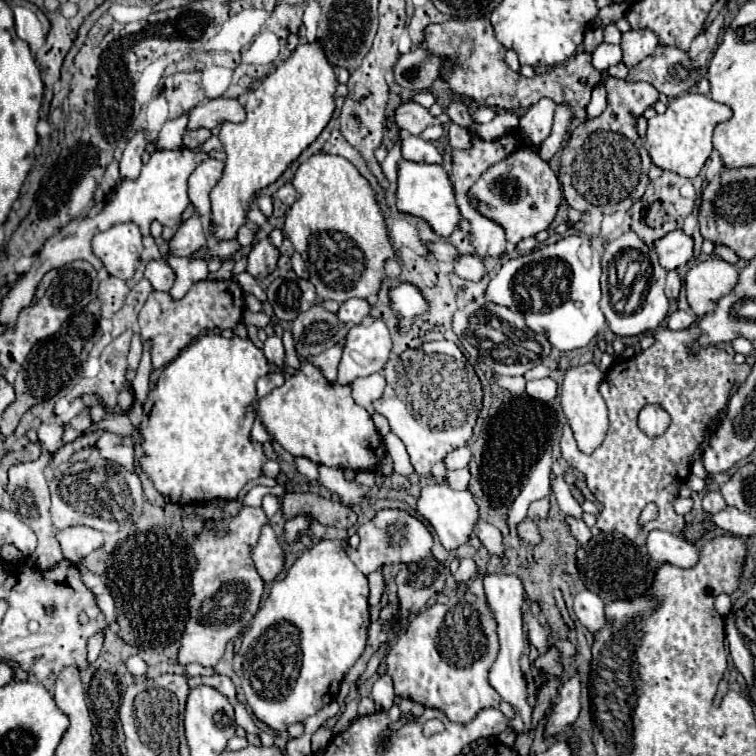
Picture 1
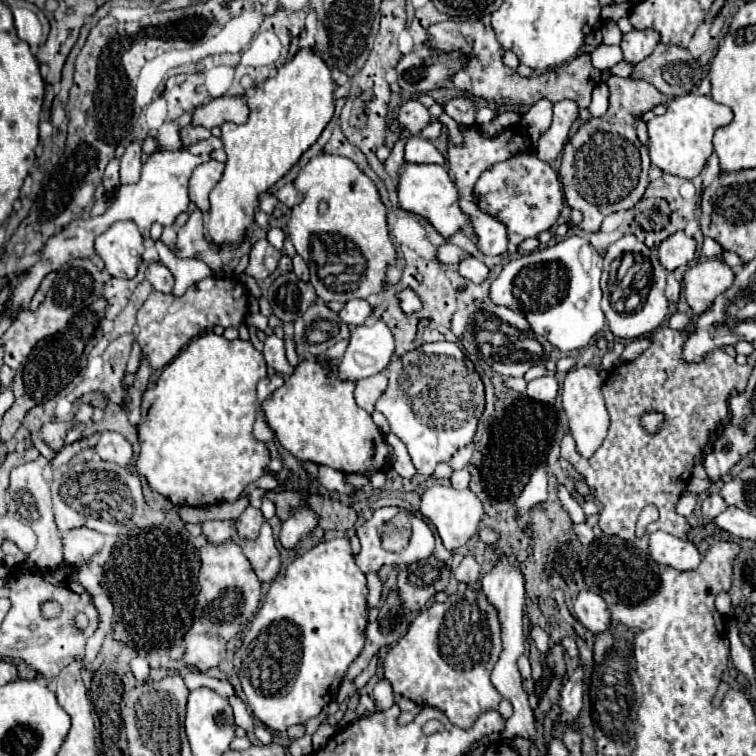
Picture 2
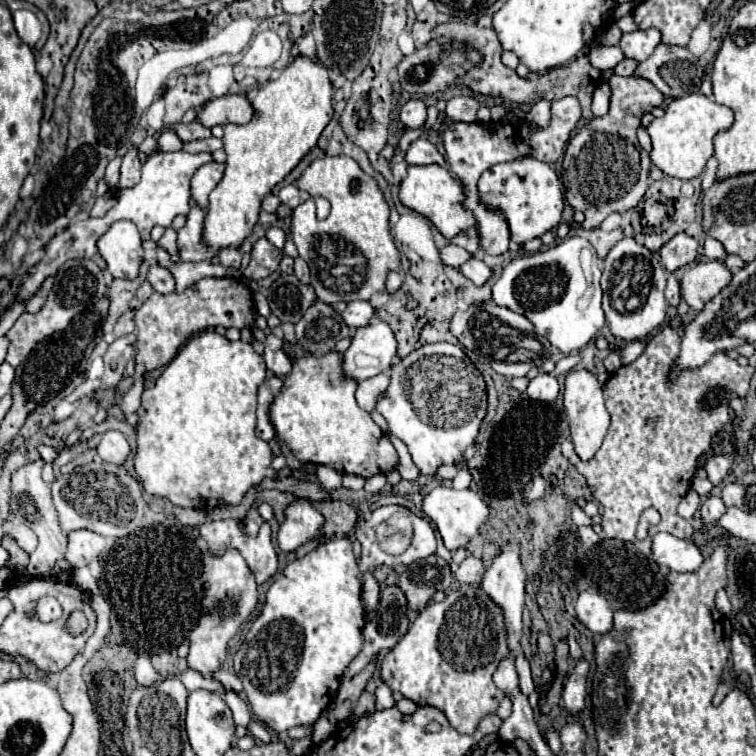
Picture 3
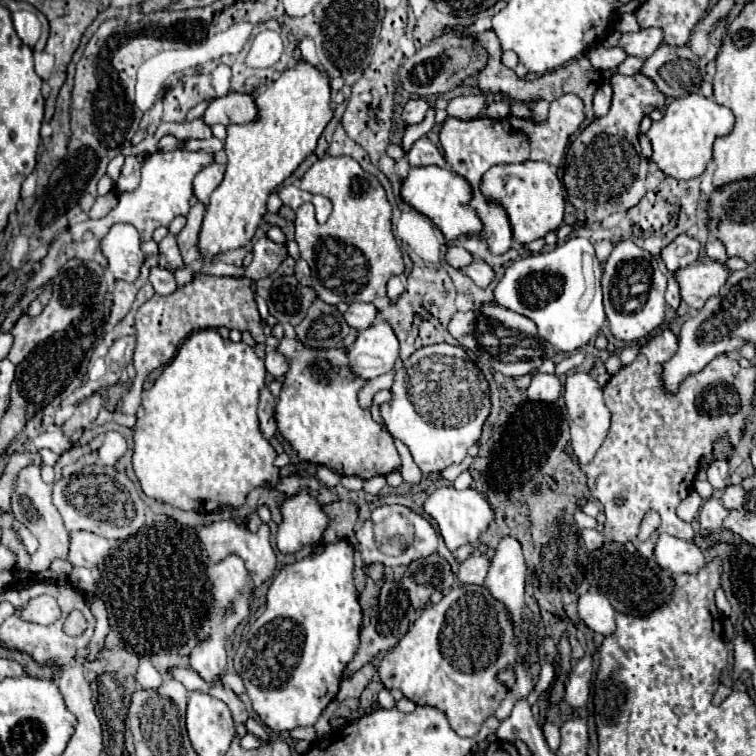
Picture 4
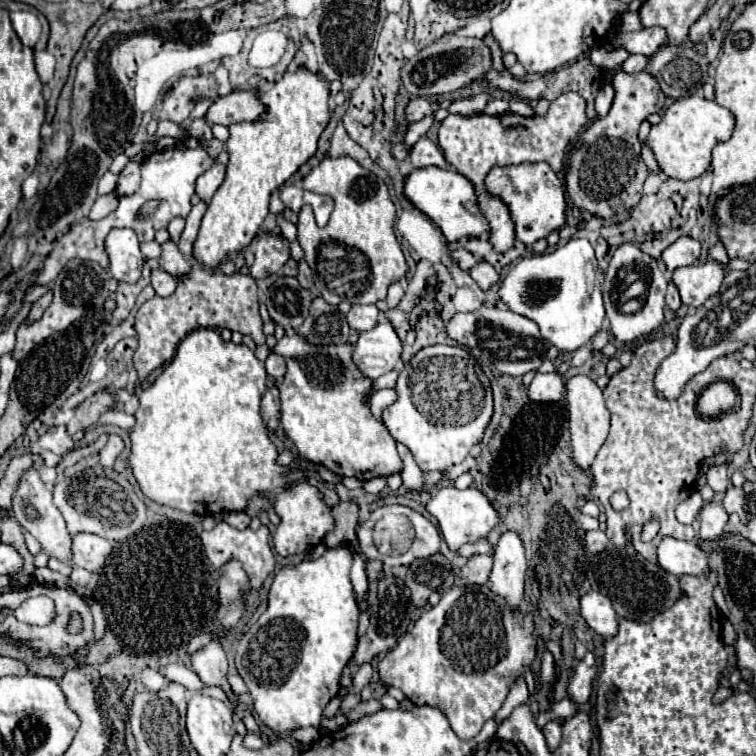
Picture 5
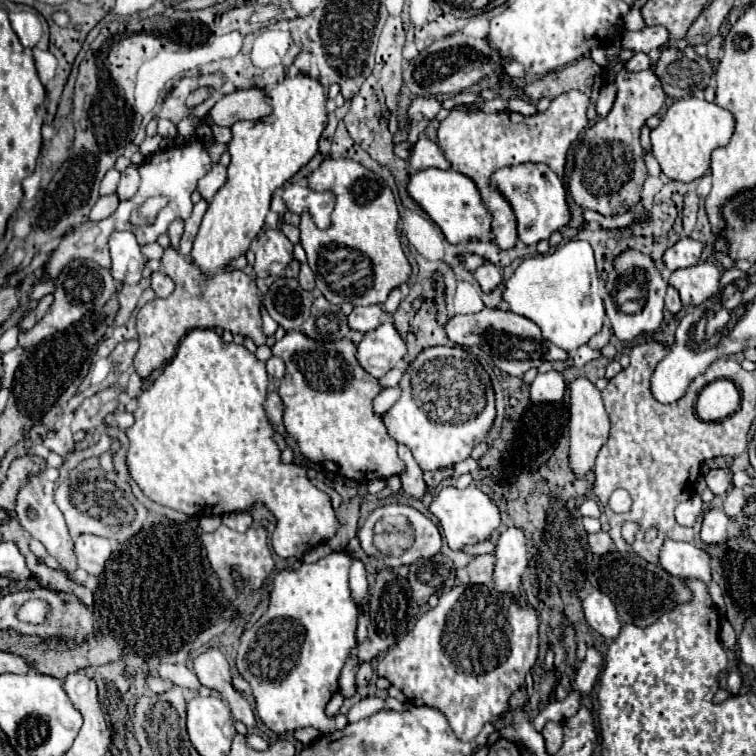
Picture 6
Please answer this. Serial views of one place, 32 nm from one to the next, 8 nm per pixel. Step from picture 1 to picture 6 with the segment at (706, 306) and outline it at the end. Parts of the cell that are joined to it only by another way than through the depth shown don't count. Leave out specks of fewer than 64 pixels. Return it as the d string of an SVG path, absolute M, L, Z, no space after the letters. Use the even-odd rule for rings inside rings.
M698 262L696 266L672 272L668 284L680 292L684 306L700 306L718 292L720 278L722 270L716 262Z

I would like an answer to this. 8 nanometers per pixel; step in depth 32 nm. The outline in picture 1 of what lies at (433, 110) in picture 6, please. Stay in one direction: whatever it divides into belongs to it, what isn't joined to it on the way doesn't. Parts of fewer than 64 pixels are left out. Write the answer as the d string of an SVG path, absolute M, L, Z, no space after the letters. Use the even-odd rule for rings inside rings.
M414 102L400 104L396 108L396 116L394 116L394 122L398 124L398 128L412 136L420 136L424 128L436 124L434 120L436 118L426 108L422 108L420 104L414 104Z

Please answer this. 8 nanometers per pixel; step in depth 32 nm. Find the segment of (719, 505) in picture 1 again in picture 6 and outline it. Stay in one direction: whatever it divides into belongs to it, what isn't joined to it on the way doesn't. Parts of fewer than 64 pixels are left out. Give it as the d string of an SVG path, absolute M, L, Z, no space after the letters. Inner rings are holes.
M708 508L702 514L702 530L700 530L700 538L706 544L720 544L728 538L728 516L724 514L722 508Z

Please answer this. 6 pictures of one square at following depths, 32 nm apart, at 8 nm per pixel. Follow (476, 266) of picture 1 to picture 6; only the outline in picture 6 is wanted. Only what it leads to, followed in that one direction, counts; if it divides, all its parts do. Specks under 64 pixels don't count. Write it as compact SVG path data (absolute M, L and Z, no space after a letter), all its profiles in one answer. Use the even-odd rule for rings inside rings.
M486 262L486 264L478 266L478 268L476 268L472 274L474 274L476 282L480 284L480 288L482 288L484 292L494 290L494 288L496 288L496 286L502 282L500 270L498 270L494 264L490 264L490 262Z

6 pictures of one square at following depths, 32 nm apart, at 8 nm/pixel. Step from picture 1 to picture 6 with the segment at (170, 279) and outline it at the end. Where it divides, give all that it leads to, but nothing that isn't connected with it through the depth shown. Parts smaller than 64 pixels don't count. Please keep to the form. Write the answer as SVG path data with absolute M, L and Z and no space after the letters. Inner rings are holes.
M152 272L152 290L160 298L168 298L172 294L172 290L174 290L174 282L164 272Z

